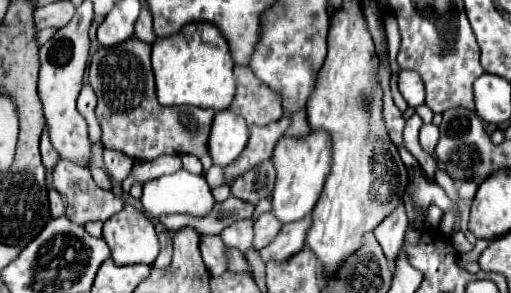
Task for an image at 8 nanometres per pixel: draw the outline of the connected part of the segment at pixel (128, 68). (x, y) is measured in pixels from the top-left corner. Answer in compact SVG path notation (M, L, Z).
M127 39L119 45L113 47L101 47L93 57L91 57L91 65L89 65L89 83L95 89L97 95L97 107L95 107L95 115L97 121L101 125L101 141L107 149L117 149L127 153L133 159L141 159L141 161L151 161L155 157L161 155L195 155L201 159L201 163L205 165L205 169L209 169L211 157L207 153L207 137L209 137L209 129L215 117L213 109L199 109L193 105L183 105L183 107L163 107L157 101L155 95L155 79L153 79L153 71L151 71L151 45L139 39Z

